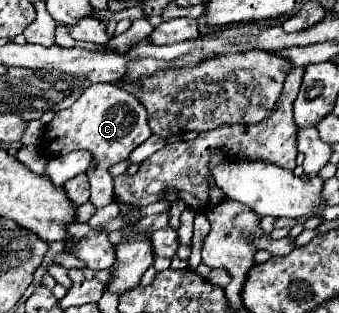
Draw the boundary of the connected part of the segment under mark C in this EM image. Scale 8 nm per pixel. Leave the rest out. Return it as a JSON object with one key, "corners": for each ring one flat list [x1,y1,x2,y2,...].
{"corners":[[96,83,86,89,82,97,68,109,56,113,54,121,46,125,44,131,44,151,48,157,64,155,74,149,88,149,94,155,94,161,88,171,90,179,90,203,100,209,114,201,114,185,108,173,108,167,124,161,126,155,142,141,152,135,148,127,146,107,128,91,122,91,114,83]]}

